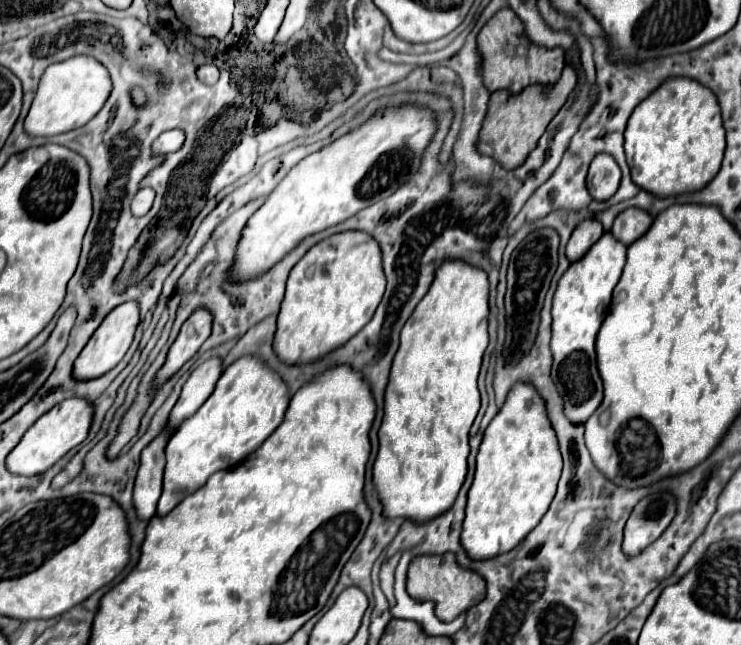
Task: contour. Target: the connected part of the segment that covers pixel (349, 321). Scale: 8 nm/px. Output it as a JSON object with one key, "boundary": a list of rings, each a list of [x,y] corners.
{"boundary":[[[361,231],[339,233],[313,245],[307,255],[291,269],[285,299],[277,315],[277,331],[273,337],[273,351],[285,365],[307,365],[315,363],[337,347],[345,345],[357,335],[363,325],[373,317],[385,291],[385,275],[381,267],[381,249],[377,241]]]}

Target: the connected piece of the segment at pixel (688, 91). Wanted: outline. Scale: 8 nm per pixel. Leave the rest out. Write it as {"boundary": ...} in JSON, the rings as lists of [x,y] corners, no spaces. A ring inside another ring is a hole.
{"boundary":[[[673,77],[665,81],[655,93],[651,93],[645,101],[641,101],[641,105],[629,117],[625,131],[625,155],[633,183],[639,189],[661,199],[707,187],[709,181],[719,173],[723,151],[725,151],[725,129],[721,123],[719,103],[711,89],[701,87],[693,79]]]}

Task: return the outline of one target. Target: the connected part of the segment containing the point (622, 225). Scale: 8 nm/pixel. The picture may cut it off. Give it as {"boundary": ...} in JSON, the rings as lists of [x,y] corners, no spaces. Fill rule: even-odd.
{"boundary":[[[631,207],[615,217],[611,233],[623,245],[631,245],[633,241],[637,241],[639,237],[643,237],[649,231],[651,223],[653,223],[653,219],[647,211]]]}

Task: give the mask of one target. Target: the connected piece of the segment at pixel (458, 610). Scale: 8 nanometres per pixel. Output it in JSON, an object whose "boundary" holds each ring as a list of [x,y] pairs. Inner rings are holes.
{"boundary":[[[453,553],[437,557],[419,557],[413,559],[407,573],[407,593],[417,601],[433,601],[435,615],[441,621],[453,621],[473,605],[485,599],[485,581],[477,573],[467,573],[455,563]]]}

